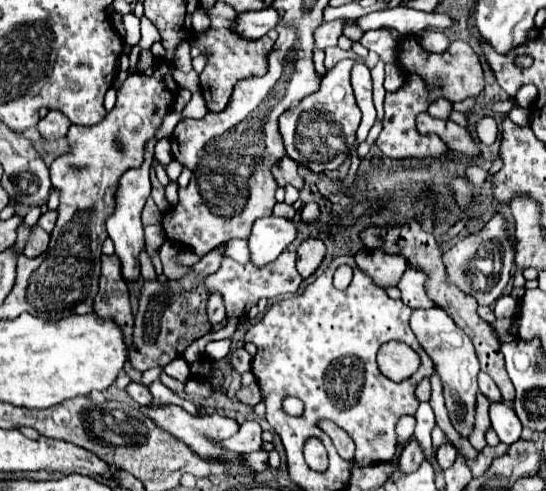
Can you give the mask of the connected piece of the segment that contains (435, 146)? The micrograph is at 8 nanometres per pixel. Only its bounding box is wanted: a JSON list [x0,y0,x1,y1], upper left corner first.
[376,36,484,158]

